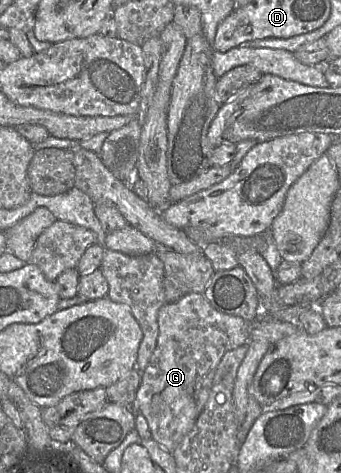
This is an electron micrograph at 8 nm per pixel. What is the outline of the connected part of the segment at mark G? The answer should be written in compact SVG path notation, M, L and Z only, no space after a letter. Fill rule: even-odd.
M189 293L158 311L159 335L155 350L136 392L137 410L147 419L151 437L172 453L194 427L212 387L224 354L248 344L251 322L215 309L204 293Z

